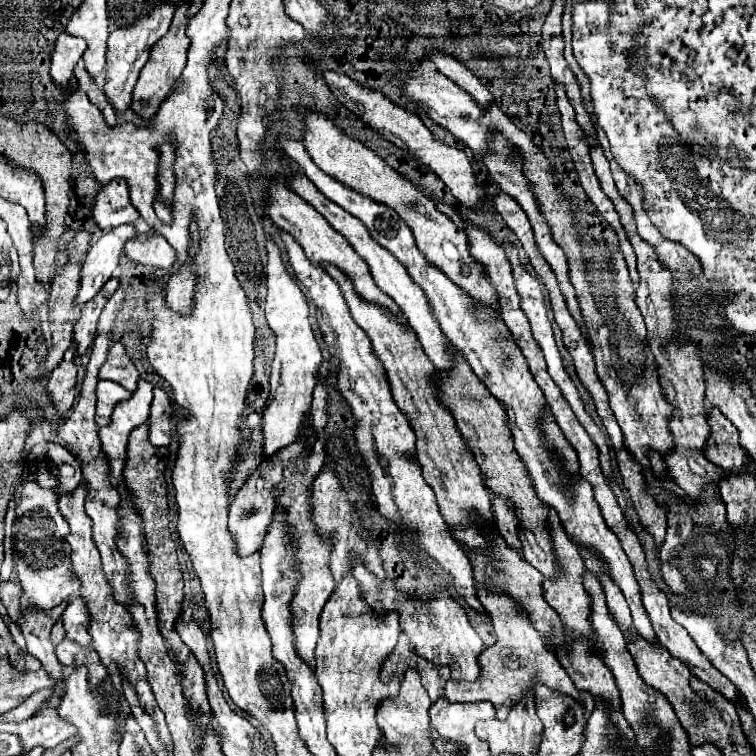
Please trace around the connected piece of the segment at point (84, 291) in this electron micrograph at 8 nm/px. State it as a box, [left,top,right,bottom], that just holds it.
[76,225,136,307]

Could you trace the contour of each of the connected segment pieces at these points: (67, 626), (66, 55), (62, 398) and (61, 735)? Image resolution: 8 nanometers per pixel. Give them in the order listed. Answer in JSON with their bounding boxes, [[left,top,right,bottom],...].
[[62,597,90,647],[50,33,86,89],[46,345,78,413],[16,709,76,751]]

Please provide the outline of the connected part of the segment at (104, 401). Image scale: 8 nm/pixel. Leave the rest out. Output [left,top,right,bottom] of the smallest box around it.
[96,381,130,427]

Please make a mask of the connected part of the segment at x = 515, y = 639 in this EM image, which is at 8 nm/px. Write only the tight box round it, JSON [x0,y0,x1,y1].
[444,548,596,719]

